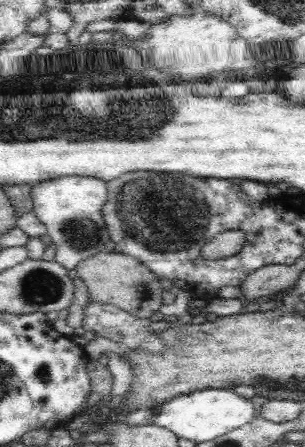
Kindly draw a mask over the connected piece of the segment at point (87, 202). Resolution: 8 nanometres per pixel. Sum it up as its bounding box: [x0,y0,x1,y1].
[30,176,110,270]

